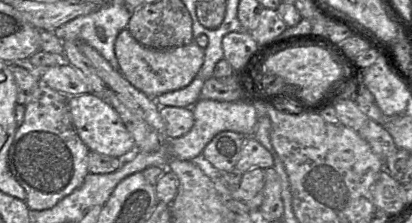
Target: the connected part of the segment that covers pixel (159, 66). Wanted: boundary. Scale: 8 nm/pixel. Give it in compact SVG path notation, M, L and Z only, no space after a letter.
M127 29L118 34L114 50L120 72L131 85L149 97L157 97L188 86L197 76L204 61L204 49L196 42L159 50L141 45Z

